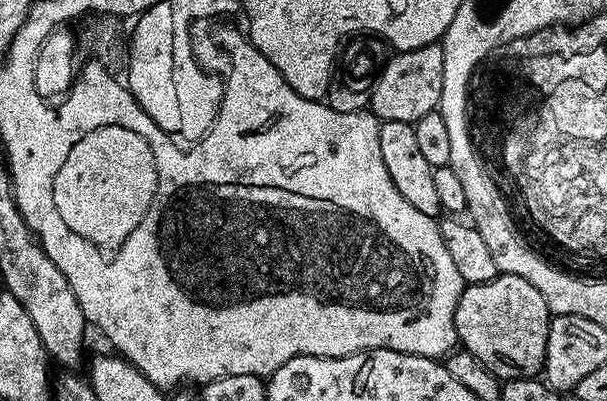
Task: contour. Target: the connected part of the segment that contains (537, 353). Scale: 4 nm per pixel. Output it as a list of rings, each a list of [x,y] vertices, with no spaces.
[[[499,273],[488,283],[463,288],[460,303],[456,303],[454,330],[458,333],[461,348],[476,355],[476,359],[503,382],[525,377],[534,379],[542,373],[551,316],[544,295],[540,295],[528,279]]]

